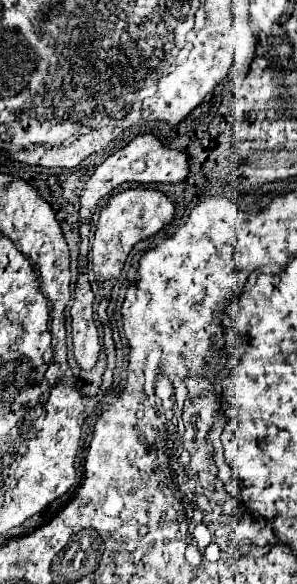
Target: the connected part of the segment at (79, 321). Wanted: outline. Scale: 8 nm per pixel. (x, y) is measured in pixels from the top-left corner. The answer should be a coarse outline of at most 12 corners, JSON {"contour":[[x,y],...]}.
{"contour":[[78,285],[72,315],[74,357],[92,369],[98,351],[94,293]]}

